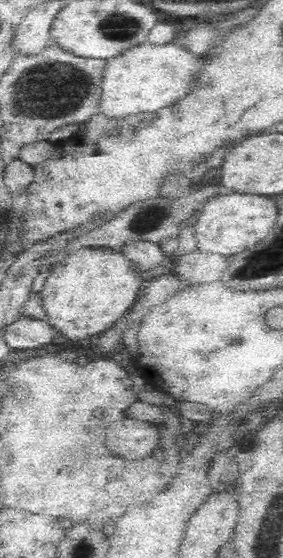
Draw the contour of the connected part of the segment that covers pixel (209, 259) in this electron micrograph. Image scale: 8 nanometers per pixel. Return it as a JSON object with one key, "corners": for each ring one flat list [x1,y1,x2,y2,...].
{"corners":[[196,251,177,260,173,271,177,275,181,274,185,280,193,280,193,284,199,284,219,280,221,270,225,270,225,267,223,256]]}

